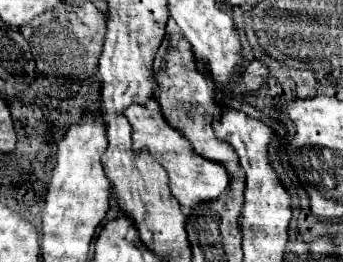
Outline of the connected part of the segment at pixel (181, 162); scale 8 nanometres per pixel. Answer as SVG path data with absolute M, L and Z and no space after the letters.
M131 105L127 107L125 115L133 127L133 149L139 151L147 147L161 161L161 165L169 173L171 193L183 207L195 207L207 201L217 201L217 197L221 197L221 193L231 185L231 177L225 165L209 161L207 157L199 157L199 153L193 151L185 135L165 121L161 111L151 111L143 105Z

